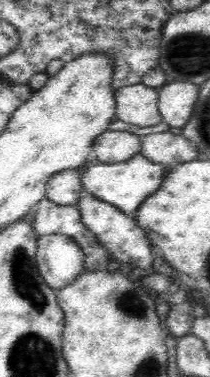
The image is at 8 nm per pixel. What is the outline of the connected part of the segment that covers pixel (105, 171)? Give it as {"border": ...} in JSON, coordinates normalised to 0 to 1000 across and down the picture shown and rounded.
{"border":[[[652,408],[581,430],[490,432],[433,438],[390,459],[395,512],[433,515],[495,536],[529,538],[600,568],[633,568],[700,517],[738,512],[776,485],[776,464],[805,443],[738,432],[700,416]]]}

